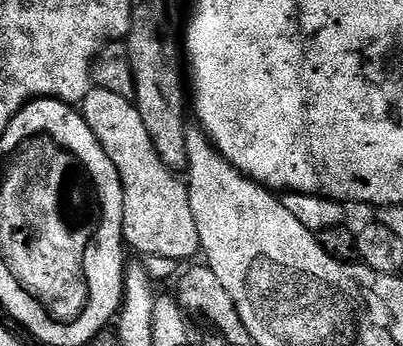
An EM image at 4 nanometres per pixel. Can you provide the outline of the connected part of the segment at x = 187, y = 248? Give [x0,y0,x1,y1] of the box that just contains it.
[79,87,201,259]

